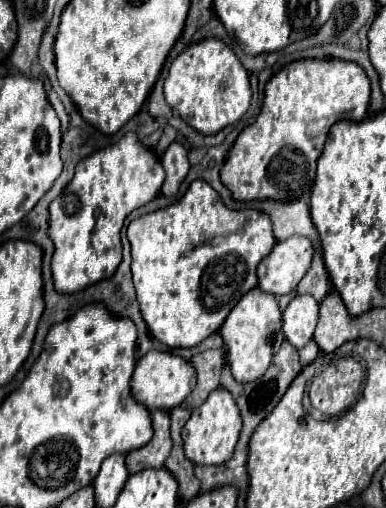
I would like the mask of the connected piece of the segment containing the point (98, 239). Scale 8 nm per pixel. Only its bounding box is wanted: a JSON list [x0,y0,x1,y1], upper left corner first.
[48,133,164,293]

